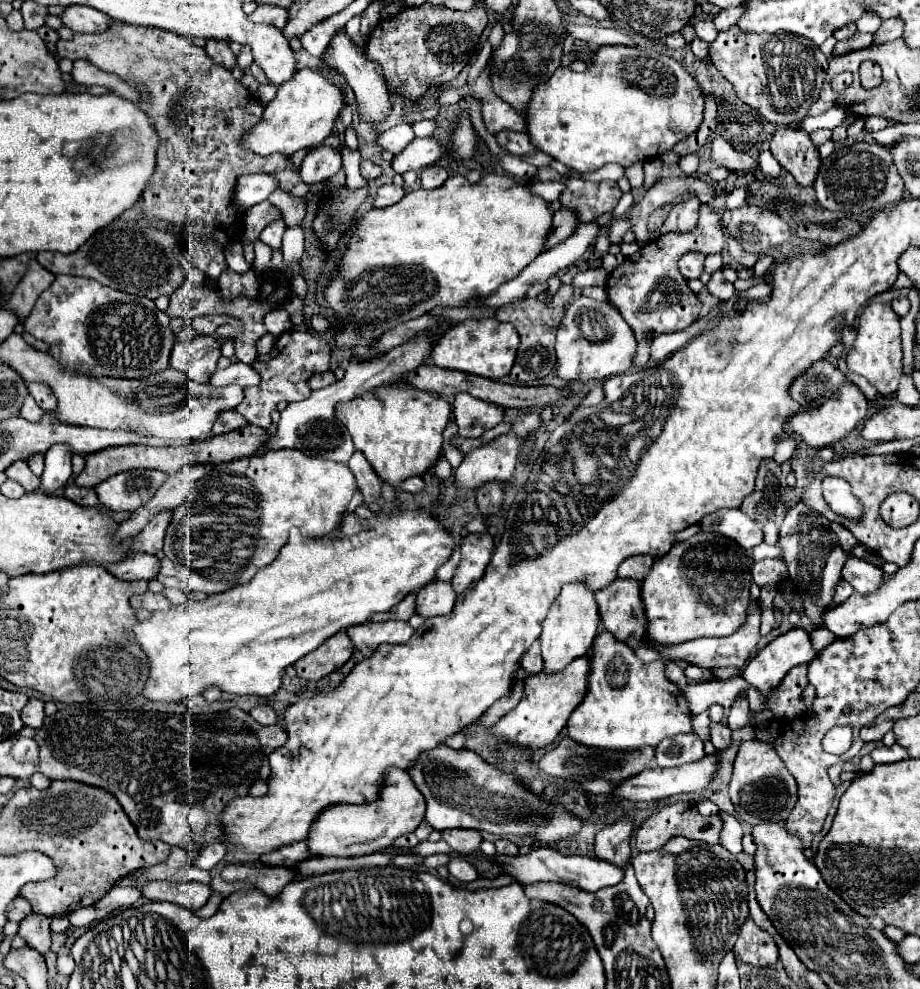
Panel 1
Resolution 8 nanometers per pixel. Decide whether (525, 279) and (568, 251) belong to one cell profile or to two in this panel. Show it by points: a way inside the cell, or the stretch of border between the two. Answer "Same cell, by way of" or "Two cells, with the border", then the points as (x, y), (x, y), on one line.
Same cell, by way of (546, 268)

